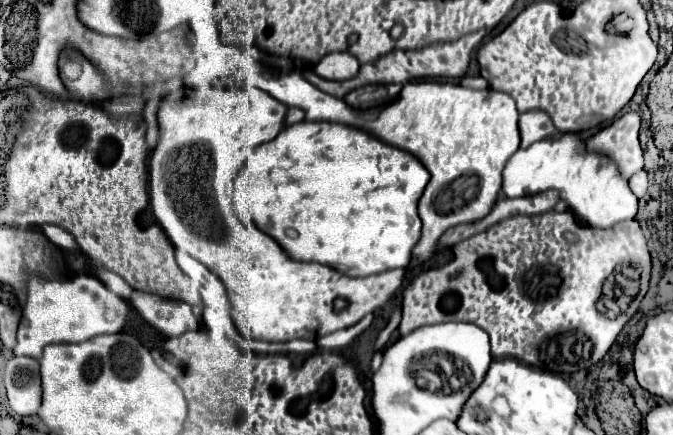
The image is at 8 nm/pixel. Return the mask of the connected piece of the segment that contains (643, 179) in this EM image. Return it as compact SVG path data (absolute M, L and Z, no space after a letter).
M640 171L638 175L634 175L630 179L630 187L632 191L636 193L636 197L642 197L646 191L648 191L648 177L646 177L646 171Z

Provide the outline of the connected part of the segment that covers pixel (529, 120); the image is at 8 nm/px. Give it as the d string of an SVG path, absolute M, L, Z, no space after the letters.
M542 111L522 113L520 121L518 121L518 127L520 127L520 137L522 137L520 147L528 147L530 143L536 143L544 137L550 137L552 133L558 135L558 129L554 129L550 117Z

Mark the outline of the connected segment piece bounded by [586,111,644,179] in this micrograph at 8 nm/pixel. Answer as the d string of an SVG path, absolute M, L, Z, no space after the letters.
M628 111L618 119L614 119L614 123L610 123L606 129L590 137L586 145L614 159L622 177L630 179L636 171L644 167L638 131L640 131L640 115Z

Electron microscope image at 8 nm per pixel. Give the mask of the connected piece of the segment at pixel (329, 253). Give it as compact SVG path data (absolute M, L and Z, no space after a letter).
M300 121L296 125L284 127L276 139L272 139L252 151L246 165L238 171L238 177L234 179L232 203L234 203L240 219L244 219L244 209L248 209L254 227L258 227L260 231L274 237L292 259L316 261L316 263L322 263L328 267L344 267L346 275L350 275L350 277L366 277L366 275L374 275L374 273L382 273L382 271L390 271L390 269L404 269L410 263L410 253L412 253L412 247L416 245L416 241L420 239L420 227L422 227L420 217L418 217L418 201L420 201L428 181L430 181L430 173L412 153L406 153L398 147L386 145L378 137L374 137L362 129L342 125L342 123L328 123L328 121L320 121L320 123Z

